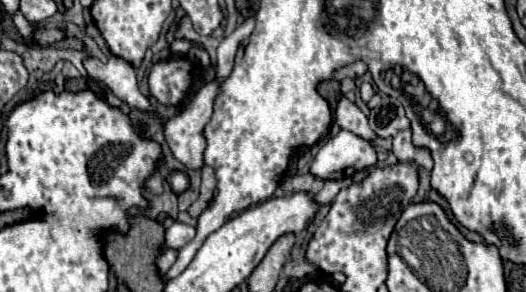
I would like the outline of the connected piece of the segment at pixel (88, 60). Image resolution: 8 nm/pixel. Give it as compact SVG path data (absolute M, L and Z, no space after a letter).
M89 55L83 59L83 67L87 69L91 79L107 83L107 87L127 105L145 111L151 109L147 97L137 89L137 77L133 66L124 59L111 56L106 63L101 63L97 57Z

